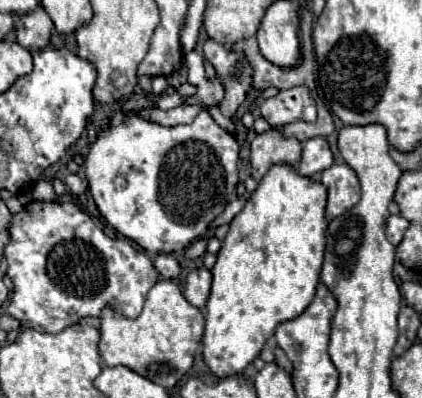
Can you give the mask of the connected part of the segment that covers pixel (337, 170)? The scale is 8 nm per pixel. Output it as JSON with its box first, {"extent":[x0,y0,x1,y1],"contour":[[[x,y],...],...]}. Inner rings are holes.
{"extent":[322,164,360,220],"contour":[[[332,164],[322,172],[322,184],[328,188],[326,218],[334,220],[360,202],[360,180],[348,164]]]}

